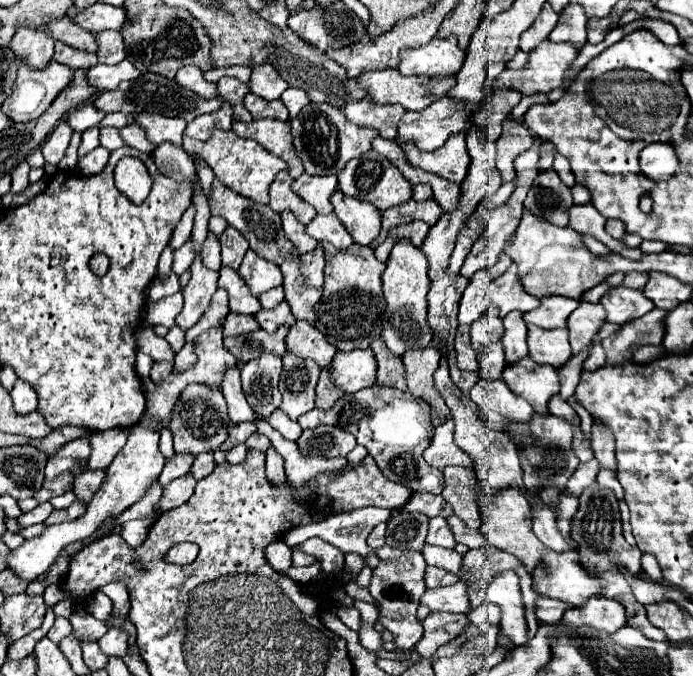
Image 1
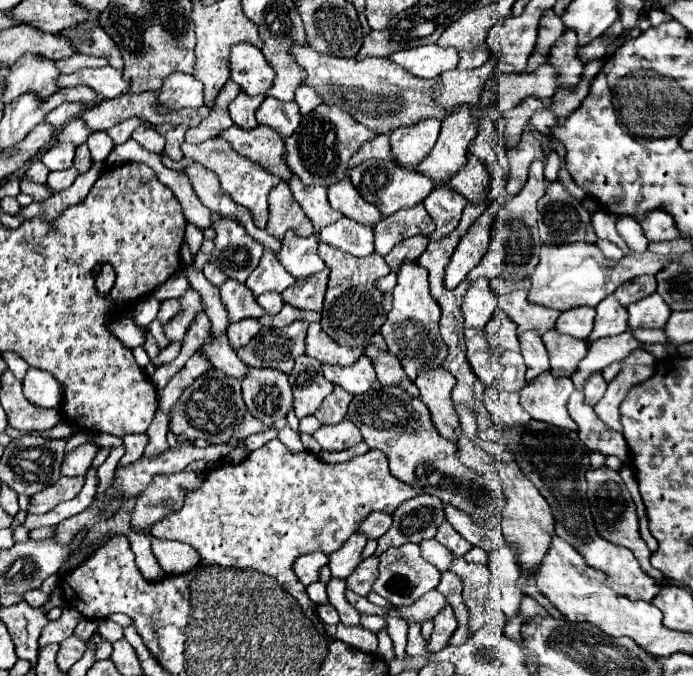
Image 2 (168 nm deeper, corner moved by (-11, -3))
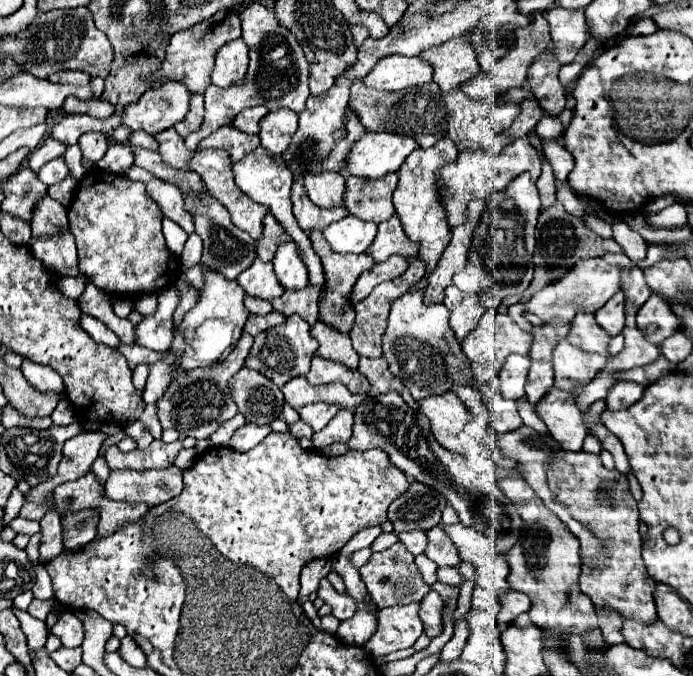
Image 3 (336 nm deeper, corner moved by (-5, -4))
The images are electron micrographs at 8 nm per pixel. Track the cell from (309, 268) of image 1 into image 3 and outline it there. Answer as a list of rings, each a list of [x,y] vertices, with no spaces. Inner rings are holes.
[[[308,285],[302,291],[284,291],[282,297],[272,299],[272,305],[278,313],[290,317],[298,313],[302,319],[306,319],[310,325],[318,321],[318,299],[320,299],[320,287]]]

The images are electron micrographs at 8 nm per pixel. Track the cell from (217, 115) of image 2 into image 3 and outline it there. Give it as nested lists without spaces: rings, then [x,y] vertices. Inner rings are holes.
[[[254,1],[240,11],[240,21],[242,21],[242,39],[250,49],[250,67],[248,67],[246,83],[230,85],[228,89],[210,85],[206,89],[206,93],[204,93],[206,113],[204,113],[202,127],[184,137],[186,147],[192,151],[198,147],[202,137],[210,135],[212,131],[216,131],[222,125],[230,125],[232,119],[246,107],[264,105],[270,111],[276,111],[278,107],[288,107],[288,109],[300,113],[304,109],[304,101],[310,95],[310,91],[308,91],[310,65],[306,63],[302,47],[298,45],[294,35],[278,23],[274,9],[268,9],[262,3]]]

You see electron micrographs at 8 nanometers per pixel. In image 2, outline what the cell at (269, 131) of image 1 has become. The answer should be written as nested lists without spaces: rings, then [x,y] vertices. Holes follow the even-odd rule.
[[[230,126],[220,132],[220,138],[230,142],[230,146],[244,158],[256,162],[270,174],[278,176],[282,182],[288,182],[292,172],[288,170],[282,152],[284,152],[284,140],[276,138],[268,126],[256,126],[254,130],[242,130],[238,126]]]

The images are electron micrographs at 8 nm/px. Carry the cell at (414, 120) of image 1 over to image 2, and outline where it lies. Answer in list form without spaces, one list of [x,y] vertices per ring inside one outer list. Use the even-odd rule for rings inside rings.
[[[424,120],[410,128],[398,128],[394,130],[390,140],[390,152],[398,166],[414,168],[428,150],[432,150],[436,142],[436,134],[440,132],[440,122],[436,120]]]

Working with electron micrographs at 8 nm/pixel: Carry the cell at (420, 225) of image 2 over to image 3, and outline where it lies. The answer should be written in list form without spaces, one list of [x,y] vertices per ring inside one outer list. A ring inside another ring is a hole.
[[[394,215],[390,221],[382,221],[378,225],[378,235],[374,243],[368,247],[368,253],[374,257],[376,263],[388,259],[394,253],[414,257],[418,253],[418,243],[406,239],[406,233],[402,231],[402,221]]]

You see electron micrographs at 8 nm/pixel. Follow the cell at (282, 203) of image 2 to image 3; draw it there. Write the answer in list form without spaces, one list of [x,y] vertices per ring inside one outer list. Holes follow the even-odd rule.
[[[268,213],[264,217],[264,233],[258,241],[258,247],[256,247],[256,253],[262,261],[272,261],[274,259],[274,251],[280,243],[286,243],[290,241],[290,235],[284,231],[284,227]]]

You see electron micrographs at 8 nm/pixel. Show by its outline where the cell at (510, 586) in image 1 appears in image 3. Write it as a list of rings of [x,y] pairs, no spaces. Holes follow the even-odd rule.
[[[462,523],[444,525],[446,535],[452,539],[452,543],[458,547],[460,557],[464,561],[470,561],[476,565],[476,585],[490,589],[498,599],[508,593],[508,575],[510,567],[504,557],[496,549],[496,543],[492,537],[482,535],[480,531],[474,531],[472,527],[464,527]]]

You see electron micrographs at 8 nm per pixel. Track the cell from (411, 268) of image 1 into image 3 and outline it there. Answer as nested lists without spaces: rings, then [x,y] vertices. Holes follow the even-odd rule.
[[[408,291],[392,303],[388,327],[382,335],[382,355],[392,375],[404,381],[416,401],[450,391],[454,383],[474,383],[472,373],[464,371],[468,369],[468,361],[462,355],[460,343],[452,337],[448,317],[450,313],[442,303],[426,305],[422,291]]]

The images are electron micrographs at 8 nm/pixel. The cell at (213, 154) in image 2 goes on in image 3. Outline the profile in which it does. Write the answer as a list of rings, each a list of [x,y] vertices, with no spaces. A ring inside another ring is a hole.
[[[198,147],[196,153],[194,153],[192,159],[190,159],[190,169],[196,171],[196,173],[204,179],[204,183],[206,183],[210,195],[214,195],[214,199],[218,199],[218,201],[228,209],[228,213],[230,213],[234,225],[236,225],[238,229],[246,231],[250,237],[260,239],[260,235],[262,235],[262,219],[264,219],[264,215],[268,213],[268,209],[262,207],[262,205],[258,205],[258,203],[254,203],[254,201],[234,183],[234,173],[232,173],[232,159],[230,159],[230,155],[226,155],[226,151],[202,149],[202,147]]]

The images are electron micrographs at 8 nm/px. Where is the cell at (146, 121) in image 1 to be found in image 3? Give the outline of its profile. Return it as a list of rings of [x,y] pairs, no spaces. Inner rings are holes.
[[[174,127],[166,129],[166,131],[160,131],[158,135],[154,135],[156,141],[160,143],[158,147],[158,153],[162,157],[162,161],[170,167],[176,167],[176,169],[188,169],[186,163],[188,159],[192,157],[192,151],[186,149],[182,137],[176,133]]]

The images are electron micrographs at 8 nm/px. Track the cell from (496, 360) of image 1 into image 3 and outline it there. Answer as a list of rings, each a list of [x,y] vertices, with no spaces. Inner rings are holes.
[[[510,355],[500,369],[502,395],[506,399],[520,399],[524,395],[526,371],[530,367],[530,359],[522,355]]]

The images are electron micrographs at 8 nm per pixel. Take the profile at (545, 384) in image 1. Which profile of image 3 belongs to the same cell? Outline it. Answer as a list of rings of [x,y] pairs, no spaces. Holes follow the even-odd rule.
[[[550,387],[550,395],[538,403],[536,413],[544,419],[550,435],[568,451],[580,451],[588,429],[582,421],[582,413],[578,411],[574,397],[568,391],[558,387]]]

